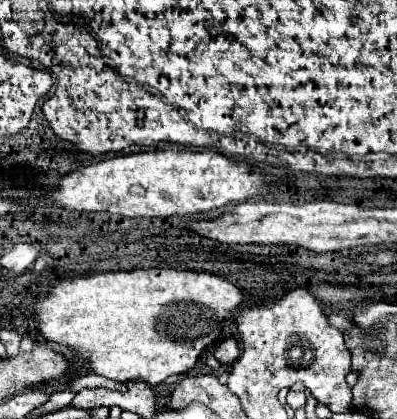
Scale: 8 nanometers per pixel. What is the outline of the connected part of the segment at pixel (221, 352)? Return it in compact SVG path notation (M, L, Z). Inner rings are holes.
M227 338L215 348L213 354L221 364L233 364L239 358L239 344L235 338Z

